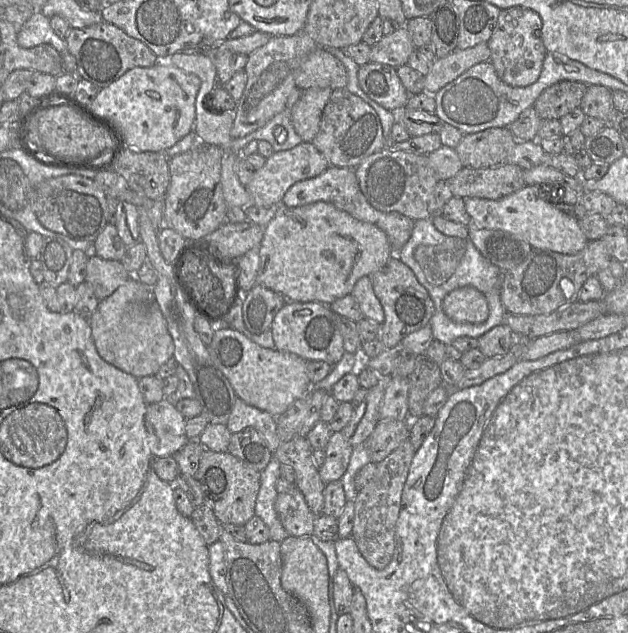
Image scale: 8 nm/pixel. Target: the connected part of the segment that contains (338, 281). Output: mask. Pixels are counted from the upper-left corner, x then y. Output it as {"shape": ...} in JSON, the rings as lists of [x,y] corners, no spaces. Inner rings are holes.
{"shape":[[[317,201],[298,207],[280,203],[275,215],[264,227],[259,246],[260,264],[256,283],[281,294],[287,301],[318,302],[330,306],[337,299],[351,294],[356,282],[382,269],[394,254],[387,235],[374,224],[352,217],[333,204]]]}

